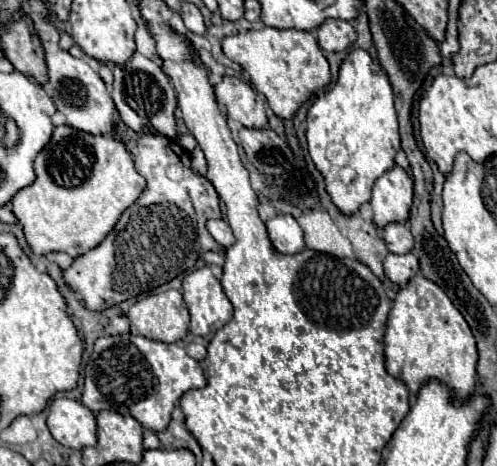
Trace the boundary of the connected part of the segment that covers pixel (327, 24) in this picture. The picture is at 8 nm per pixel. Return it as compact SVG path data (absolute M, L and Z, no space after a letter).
M327 19L317 27L317 43L325 51L343 51L357 37L353 25L343 19Z

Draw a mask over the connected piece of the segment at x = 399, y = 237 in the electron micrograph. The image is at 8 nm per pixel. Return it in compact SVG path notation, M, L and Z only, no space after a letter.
M389 223L383 227L383 241L391 253L403 255L413 247L413 235L403 223Z

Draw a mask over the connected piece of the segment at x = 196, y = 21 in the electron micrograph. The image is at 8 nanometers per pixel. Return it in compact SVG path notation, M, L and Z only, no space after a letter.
M183 1L179 7L179 13L181 13L181 19L183 19L189 33L199 35L199 37L207 37L207 27L203 23L203 15L201 15L197 5Z

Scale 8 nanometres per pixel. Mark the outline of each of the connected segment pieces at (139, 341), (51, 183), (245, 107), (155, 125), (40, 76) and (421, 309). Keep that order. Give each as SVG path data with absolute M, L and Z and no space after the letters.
M113 335L101 337L85 363L85 389L81 403L99 413L113 409L123 415L135 417L149 431L163 431L171 421L171 411L181 395L189 389L205 387L207 379L201 365L185 353L177 343L165 345L141 335Z
M69 125L55 127L51 141L35 157L35 173L35 183L15 193L11 209L37 255L65 251L71 257L79 257L91 251L147 187L133 167L133 155L119 139L111 133L91 135Z
M223 77L219 85L215 85L215 97L221 105L227 109L227 117L239 121L243 127L253 127L253 129L263 129L267 127L267 117L265 117L265 99L253 91L247 83L243 83L237 77Z
M133 53L133 57L125 65L113 67L113 89L111 89L113 103L119 111L121 121L137 131L137 133L159 133L169 139L177 139L175 131L175 115L173 109L177 105L177 97L173 87L169 85L165 73L141 53Z
M25 17L11 21L7 29L1 27L1 47L15 71L33 77L39 85L47 83L45 53L41 49L41 41L37 41L37 35L33 33L33 25L29 25Z
M421 273L411 277L395 295L385 329L385 367L389 375L409 387L411 395L417 395L429 377L449 381L457 393L473 393L475 389L475 337L447 293Z

